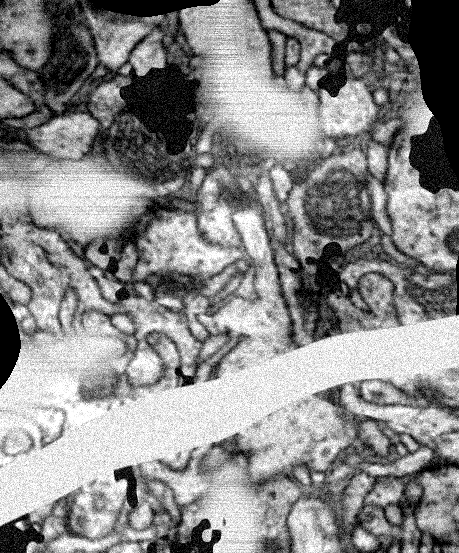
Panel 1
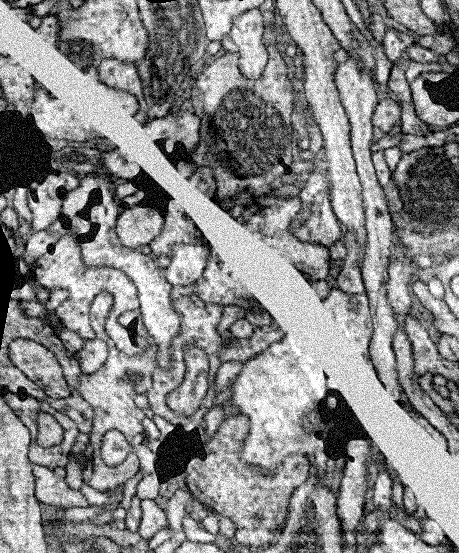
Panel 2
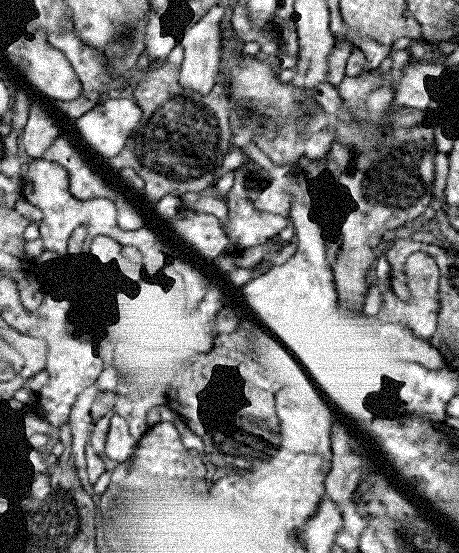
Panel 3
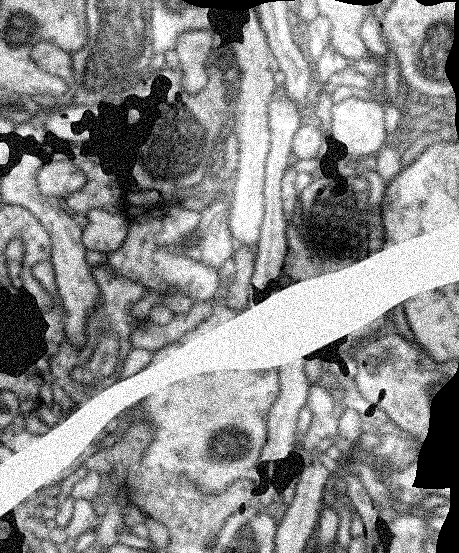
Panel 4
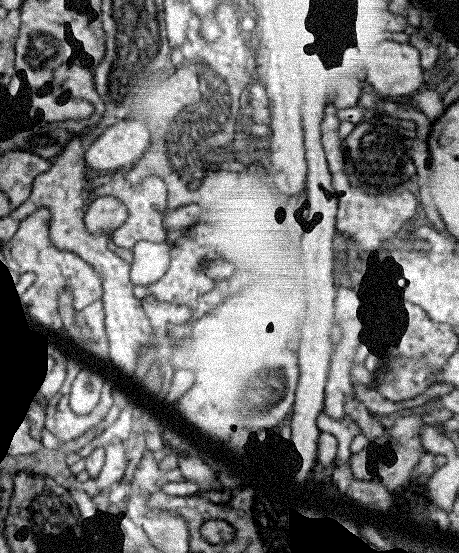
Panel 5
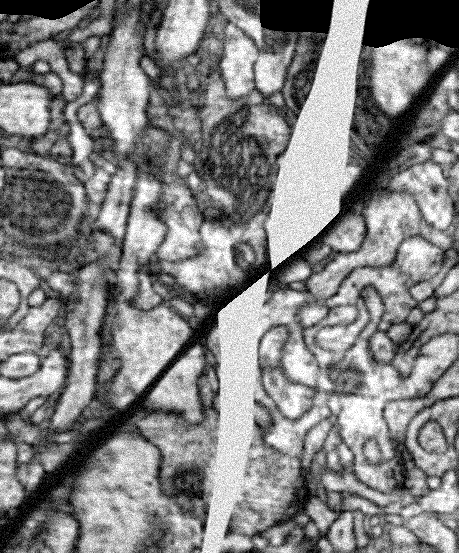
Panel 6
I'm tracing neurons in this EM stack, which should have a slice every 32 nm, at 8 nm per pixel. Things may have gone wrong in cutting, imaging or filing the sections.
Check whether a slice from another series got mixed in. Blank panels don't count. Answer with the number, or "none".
none

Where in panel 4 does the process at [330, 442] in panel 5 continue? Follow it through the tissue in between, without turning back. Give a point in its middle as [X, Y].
[328, 535]

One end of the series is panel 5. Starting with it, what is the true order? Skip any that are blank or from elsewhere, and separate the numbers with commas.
5, 4, 2, 6, 1, 3

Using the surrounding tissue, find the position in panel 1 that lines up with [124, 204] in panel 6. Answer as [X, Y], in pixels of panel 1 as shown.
[261, 195]

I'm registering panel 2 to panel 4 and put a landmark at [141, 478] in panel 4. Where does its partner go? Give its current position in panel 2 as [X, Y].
[198, 473]

